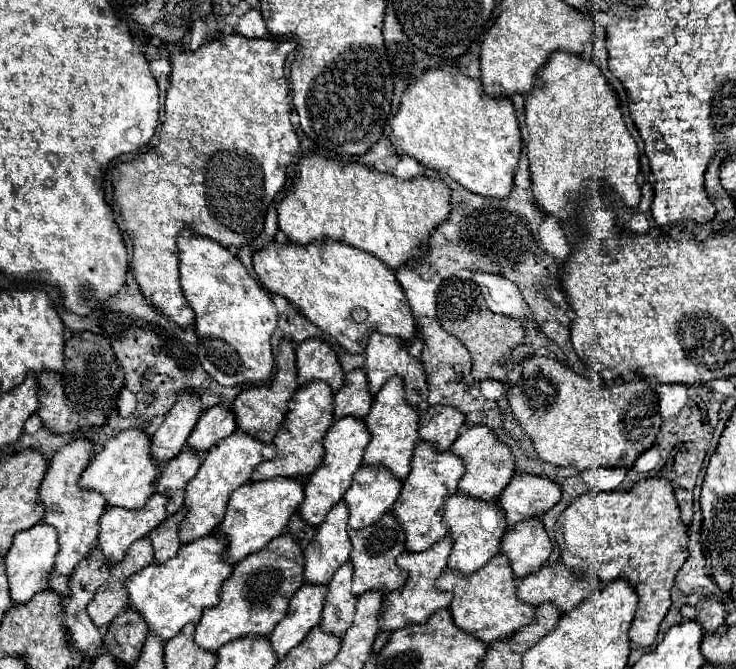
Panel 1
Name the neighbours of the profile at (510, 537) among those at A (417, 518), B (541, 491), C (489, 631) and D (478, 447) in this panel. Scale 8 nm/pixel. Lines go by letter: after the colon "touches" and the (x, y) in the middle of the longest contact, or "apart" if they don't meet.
A: apart
B: touches (523, 521)
C: touches (509, 564)
D: apart

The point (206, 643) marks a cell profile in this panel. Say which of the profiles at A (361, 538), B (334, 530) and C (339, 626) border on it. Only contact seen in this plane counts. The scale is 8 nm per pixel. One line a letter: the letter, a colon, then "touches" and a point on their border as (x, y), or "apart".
A: apart
B: touches (303, 566)
C: apart

